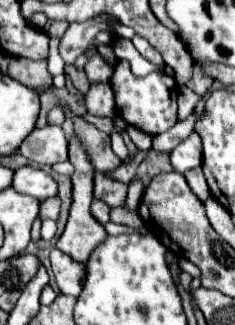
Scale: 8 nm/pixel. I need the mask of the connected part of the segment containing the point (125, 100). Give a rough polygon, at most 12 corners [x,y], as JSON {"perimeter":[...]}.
{"perimeter":[[129,61],[109,83],[117,113],[149,135],[175,125],[173,77],[135,77]]}

